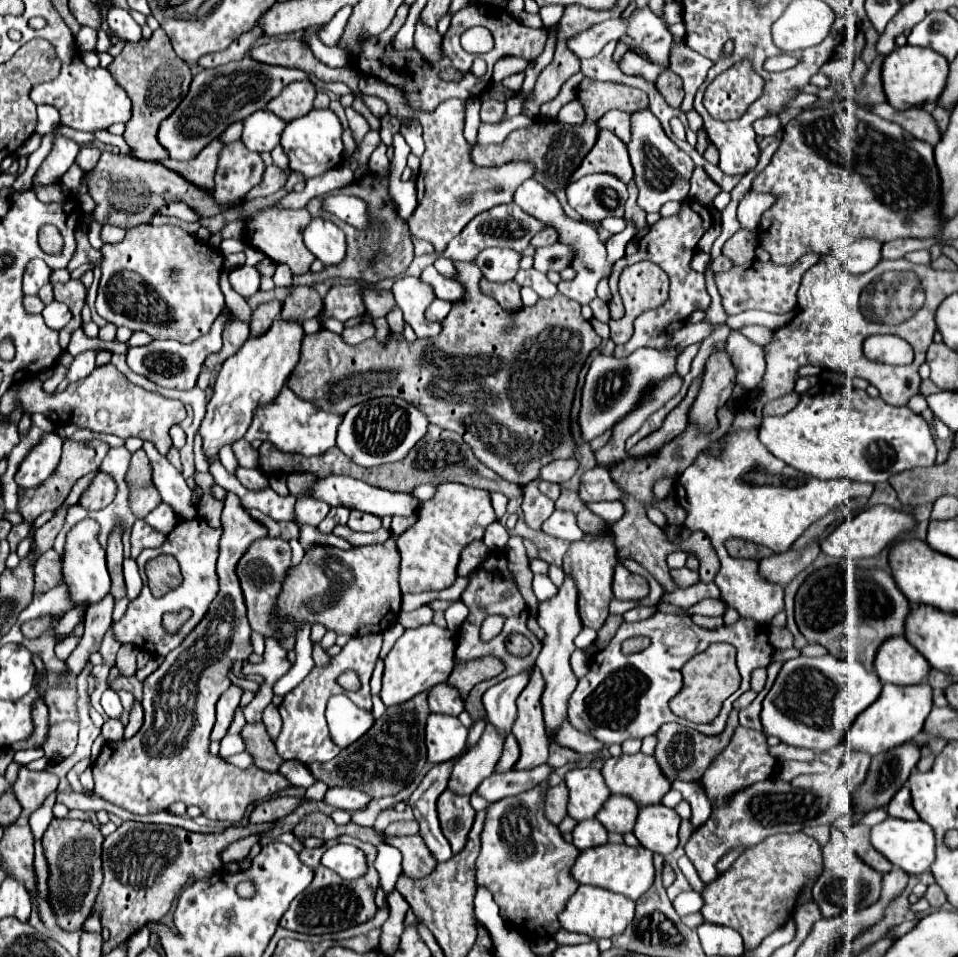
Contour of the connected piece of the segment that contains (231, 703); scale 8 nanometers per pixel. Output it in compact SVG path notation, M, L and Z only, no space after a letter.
M231 685L217 701L217 721L215 721L215 727L213 727L213 733L211 733L211 741L217 741L225 735L227 727L231 725L233 721L233 713L241 701L241 695L243 695L243 689L239 685Z

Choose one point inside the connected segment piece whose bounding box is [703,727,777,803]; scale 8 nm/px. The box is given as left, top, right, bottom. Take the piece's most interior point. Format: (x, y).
(745, 760)

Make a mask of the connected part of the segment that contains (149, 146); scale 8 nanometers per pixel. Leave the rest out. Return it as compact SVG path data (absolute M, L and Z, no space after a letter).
M157 29L153 31L153 37L149 41L141 39L137 43L125 43L123 51L109 65L109 71L115 77L115 81L127 91L127 95L133 101L133 115L127 121L127 127L123 133L125 143L131 147L131 157L137 157L143 161L155 161L155 163L167 159L167 151L157 143L155 135L157 135L159 123L167 115L171 115L173 109L183 101L191 83L189 65L173 53L175 51L165 31Z

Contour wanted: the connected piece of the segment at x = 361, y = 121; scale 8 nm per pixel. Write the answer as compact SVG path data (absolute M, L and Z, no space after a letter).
M347 107L345 113L347 113L347 119L349 119L349 127L353 129L353 137L355 137L355 141L359 143L359 141L363 139L363 135L365 135L371 127L369 127L367 119L365 119L363 115L359 115L359 111L355 111L353 107Z

